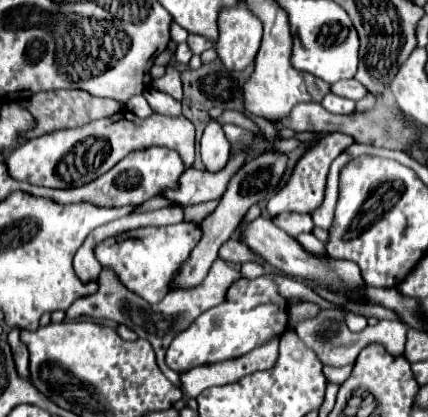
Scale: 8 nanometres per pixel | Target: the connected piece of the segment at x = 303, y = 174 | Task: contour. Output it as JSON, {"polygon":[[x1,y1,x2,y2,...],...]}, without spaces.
{"polygon":[[332,132,332,134,326,134,322,136,302,158,300,162,296,164,288,184,278,190,270,202,268,202,268,214,274,218,282,212,296,212,296,214,310,214,314,212,322,200,324,200,324,190,326,190,326,176,328,176,328,170,330,170,330,164,334,162,336,156,340,156,350,144,354,144,354,138,350,138,348,134,340,134,340,132]]}

